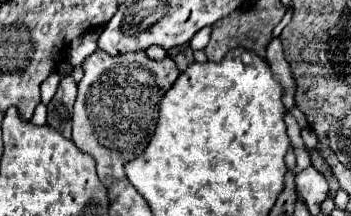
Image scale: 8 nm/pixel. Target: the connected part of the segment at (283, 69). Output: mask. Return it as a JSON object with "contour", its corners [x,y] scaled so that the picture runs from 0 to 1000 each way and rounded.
{"contour":[[[778,176],[766,222],[761,222],[761,278],[766,278],[766,306],[778,324],[778,352],[795,370],[795,389],[806,398],[806,481],[818,509],[829,509],[840,491],[840,463],[835,463],[835,435],[840,435],[840,380],[835,380],[835,352],[829,352],[829,324],[823,324],[823,296],[818,278],[806,269],[806,231],[801,231],[801,194],[795,176]]]}

